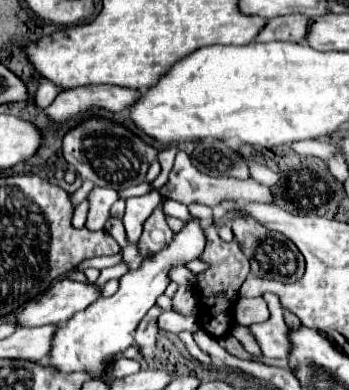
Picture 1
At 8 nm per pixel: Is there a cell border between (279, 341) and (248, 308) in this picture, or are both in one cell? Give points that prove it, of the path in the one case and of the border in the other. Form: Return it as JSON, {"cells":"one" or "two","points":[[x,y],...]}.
{"cells":"two","points":[[249,326],[265,323],[270,319],[268,304],[261,296]]}

